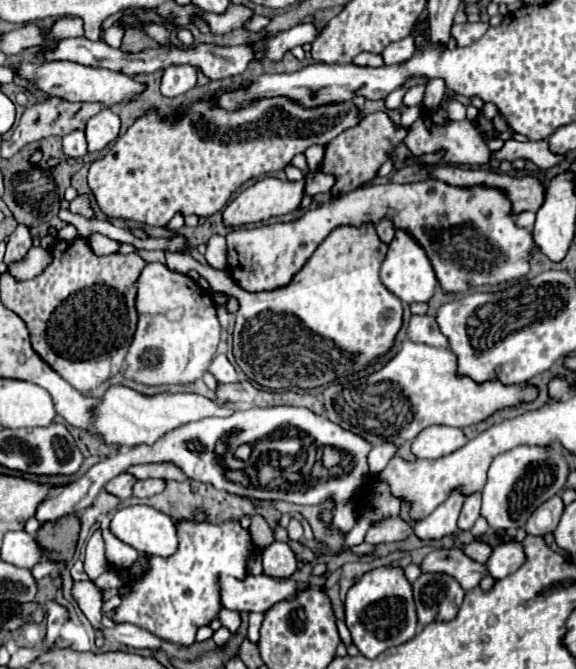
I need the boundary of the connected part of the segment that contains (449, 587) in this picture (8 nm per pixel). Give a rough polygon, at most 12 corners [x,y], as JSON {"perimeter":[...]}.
{"perimeter":[[445,573],[413,583],[419,623],[451,621],[465,591]]}

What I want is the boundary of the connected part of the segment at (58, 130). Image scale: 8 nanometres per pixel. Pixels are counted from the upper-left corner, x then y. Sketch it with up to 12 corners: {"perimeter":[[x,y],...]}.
{"perimeter":[[49,97],[25,109],[1,157],[27,143],[85,129],[97,103]]}

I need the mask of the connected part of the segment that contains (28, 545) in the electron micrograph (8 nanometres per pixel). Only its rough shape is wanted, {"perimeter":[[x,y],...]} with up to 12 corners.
{"perimeter":[[11,531],[3,561],[33,569],[47,557],[27,531]]}

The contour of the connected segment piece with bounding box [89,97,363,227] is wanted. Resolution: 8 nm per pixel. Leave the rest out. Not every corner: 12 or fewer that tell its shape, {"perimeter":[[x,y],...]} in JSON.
{"perimeter":[[353,101],[151,109],[91,165],[109,219],[209,217],[359,125]]}

